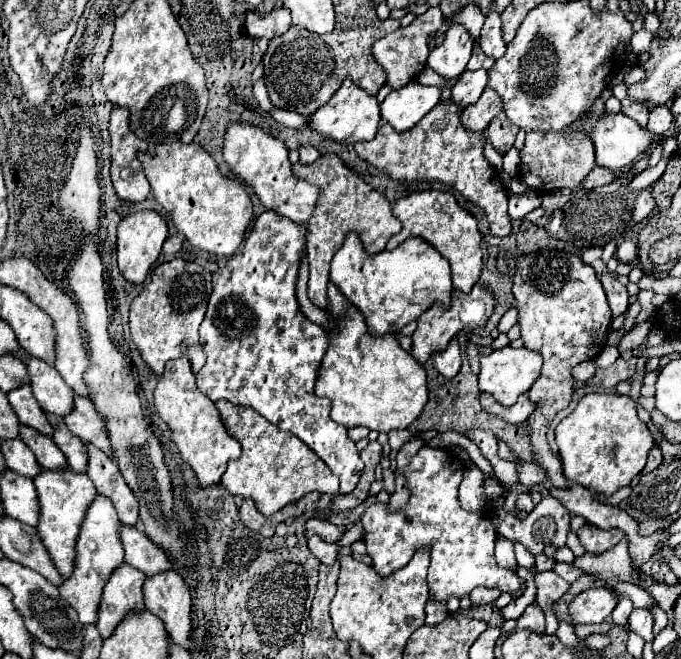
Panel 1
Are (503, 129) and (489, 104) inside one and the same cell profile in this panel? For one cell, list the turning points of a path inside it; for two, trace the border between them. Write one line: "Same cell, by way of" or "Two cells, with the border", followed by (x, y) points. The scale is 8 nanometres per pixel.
Two cells, with the border (485, 132), (485, 130), (488, 128), (488, 125), (490, 125), (490, 123), (496, 118), (496, 115), (498, 115), (498, 113), (503, 112)

